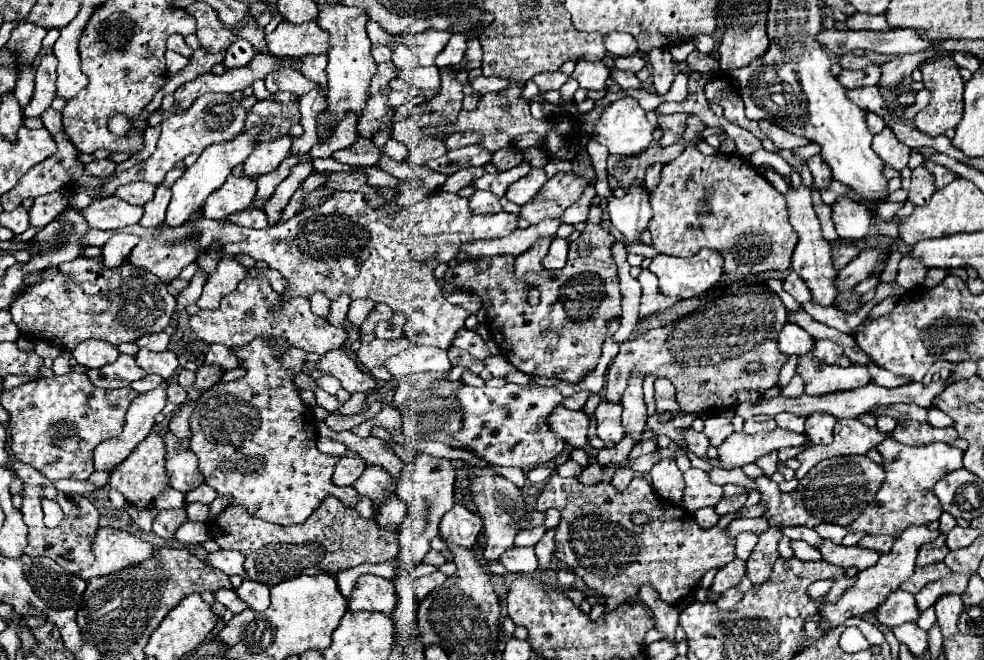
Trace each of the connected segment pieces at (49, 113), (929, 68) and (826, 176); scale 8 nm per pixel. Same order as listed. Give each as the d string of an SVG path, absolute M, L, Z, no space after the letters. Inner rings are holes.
M52 107L46 109L46 111L40 115L40 119L42 119L44 127L46 127L52 135L56 135L56 133L62 129L62 113L60 113L60 111L54 111Z
M942 55L930 63L926 63L922 69L922 83L924 87L930 91L930 103L926 109L922 109L914 123L920 131L928 133L928 135L942 135L946 129L954 129L960 119L962 119L962 113L964 113L964 101L962 101L962 77L960 77L960 71L956 67L956 63L952 61L950 55Z
M820 155L810 157L808 167L810 167L812 179L814 179L814 183L812 183L814 189L824 189L832 181L832 171L830 171L830 167L826 167L826 163L822 161Z

